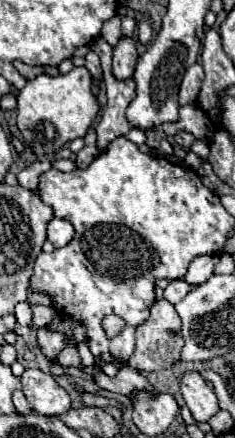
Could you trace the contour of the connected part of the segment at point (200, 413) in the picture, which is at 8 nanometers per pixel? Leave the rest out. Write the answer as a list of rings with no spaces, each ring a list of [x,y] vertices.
[[[197,371],[183,373],[179,387],[191,415],[197,421],[209,421],[219,411],[219,403],[213,387],[207,385],[207,381]]]

